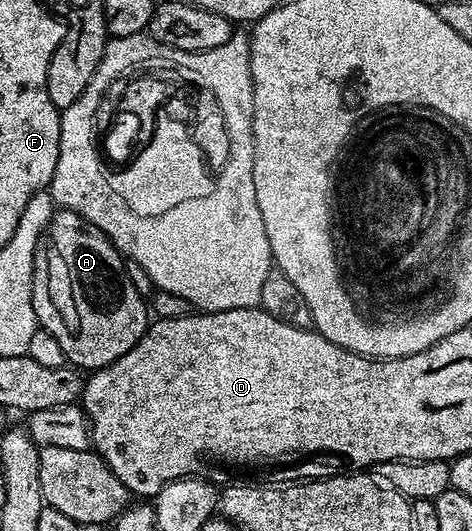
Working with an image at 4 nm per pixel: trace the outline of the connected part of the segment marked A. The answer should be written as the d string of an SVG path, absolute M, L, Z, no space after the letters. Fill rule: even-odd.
M59 209L34 259L32 308L41 329L52 332L71 367L93 372L120 360L144 336L148 302L136 292L126 271L127 259L84 216Z

